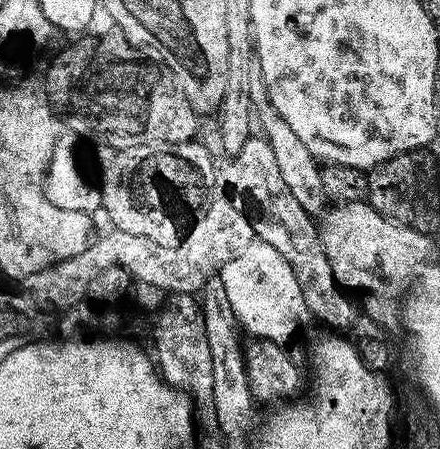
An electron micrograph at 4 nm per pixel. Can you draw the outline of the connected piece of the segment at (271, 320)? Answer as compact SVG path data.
M255 240L250 248L244 249L242 256L222 267L218 276L226 287L227 299L239 325L245 331L248 329L253 339L288 344L300 321L308 314L308 305L302 300L302 288L298 288L290 264L286 264L270 244Z

